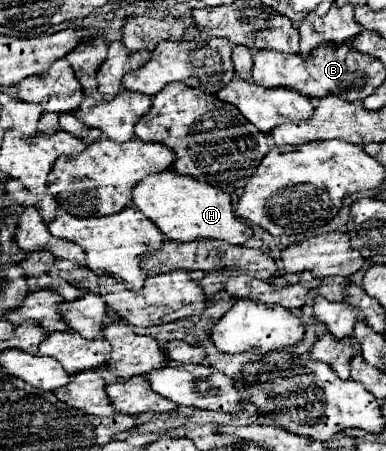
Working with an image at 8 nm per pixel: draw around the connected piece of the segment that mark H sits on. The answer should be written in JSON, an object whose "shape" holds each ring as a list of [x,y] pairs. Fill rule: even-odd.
{"shape":[[[172,170],[152,174],[140,184],[136,184],[132,196],[134,196],[134,206],[142,210],[142,214],[150,218],[162,230],[162,234],[168,236],[168,240],[194,242],[202,238],[214,238],[242,246],[246,244],[246,240],[252,238],[250,226],[246,226],[242,220],[234,216],[230,194],[206,182],[198,182],[190,176],[180,176]]]}

